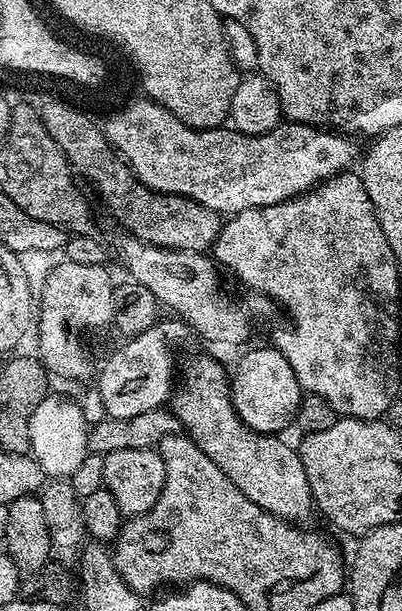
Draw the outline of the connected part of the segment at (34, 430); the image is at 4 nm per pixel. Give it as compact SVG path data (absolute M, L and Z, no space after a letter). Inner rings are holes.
M47 394L29 421L30 453L40 464L43 474L52 479L69 478L84 461L89 450L89 420L85 408L62 396Z

